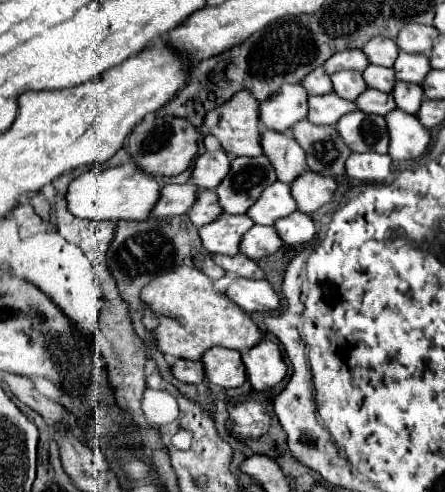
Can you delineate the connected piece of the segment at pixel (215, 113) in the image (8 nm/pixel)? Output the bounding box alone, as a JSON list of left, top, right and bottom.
[205,91,263,157]

